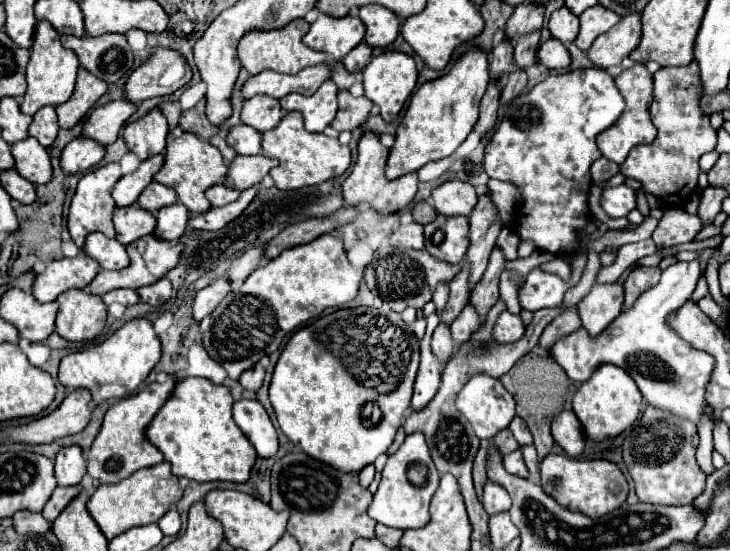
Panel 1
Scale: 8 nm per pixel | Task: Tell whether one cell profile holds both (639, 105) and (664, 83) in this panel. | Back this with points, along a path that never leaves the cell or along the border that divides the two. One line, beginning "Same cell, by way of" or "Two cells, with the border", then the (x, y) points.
Two cells, with the border (620, 165), (625, 162), (629, 152), (634, 147), (649, 145), (656, 138), (657, 131), (650, 117), (650, 107), (654, 100), (653, 75)

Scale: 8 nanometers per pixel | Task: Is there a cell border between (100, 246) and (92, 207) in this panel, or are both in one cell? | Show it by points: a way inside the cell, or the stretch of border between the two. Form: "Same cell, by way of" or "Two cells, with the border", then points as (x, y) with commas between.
Two cells, with the border (81, 248), (85, 243), (85, 238), (89, 234), (95, 232), (102, 232), (105, 236), (107, 236), (107, 238), (115, 239)

